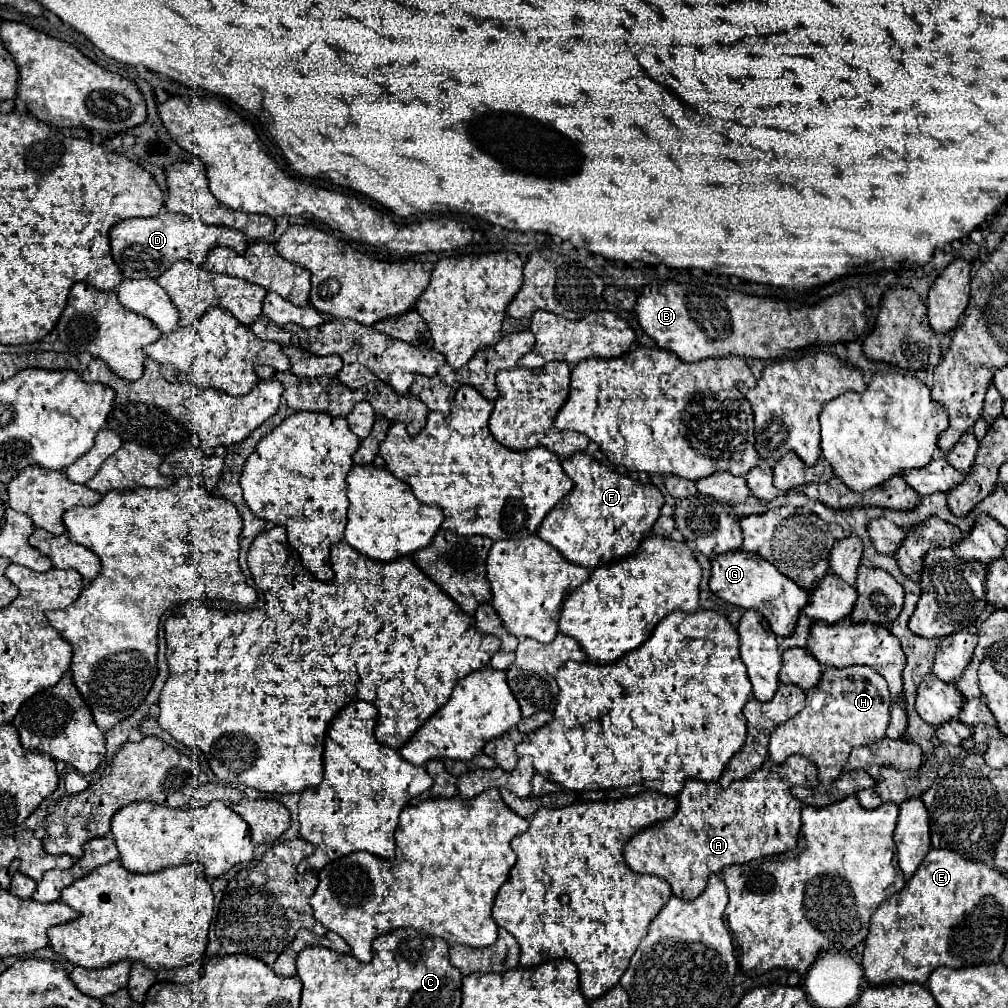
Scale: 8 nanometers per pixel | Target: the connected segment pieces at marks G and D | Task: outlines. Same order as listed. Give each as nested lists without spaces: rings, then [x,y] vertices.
[[[744,551],[724,553],[712,559],[710,589],[716,597],[736,607],[756,609],[758,613],[762,613],[764,619],[768,619],[772,633],[776,633],[778,637],[788,637],[794,631],[800,611],[804,609],[804,605],[808,605],[808,593],[802,587],[798,587],[786,575],[778,573],[768,561]]]
[[[160,213],[150,219],[124,219],[110,229],[110,247],[114,263],[126,279],[158,279],[172,263],[188,259],[202,265],[208,255],[208,225],[196,217],[178,213]]]

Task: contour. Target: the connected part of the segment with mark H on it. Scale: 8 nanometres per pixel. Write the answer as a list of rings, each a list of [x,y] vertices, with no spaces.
[[[852,665],[844,669],[826,667],[820,683],[806,691],[806,707],[776,727],[770,735],[768,757],[776,763],[784,763],[790,755],[804,755],[818,767],[818,779],[822,785],[832,785],[842,773],[848,755],[854,747],[870,745],[886,737],[890,719],[890,693],[884,677],[864,665]]]

